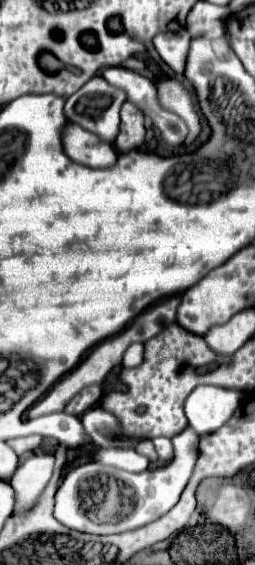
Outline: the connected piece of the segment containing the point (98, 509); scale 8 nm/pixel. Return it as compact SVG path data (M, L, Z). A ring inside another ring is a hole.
M192 427L176 435L172 443L176 451L172 463L166 467L148 469L142 473L128 473L128 471L100 465L100 463L84 463L74 467L72 471L66 473L62 485L58 487L56 519L70 529L76 529L82 533L96 533L96 535L122 533L128 529L144 527L160 519L178 503L180 493L186 487L192 475L194 463L198 459L198 451L194 449L194 445L198 443L198 435L194 435ZM78 487L80 487L80 497L78 497Z

